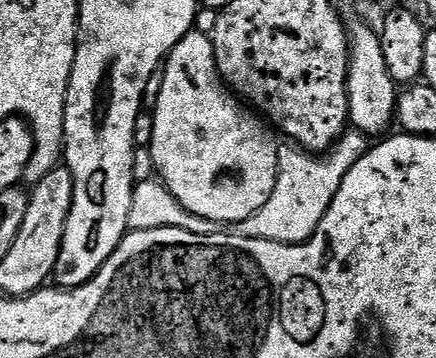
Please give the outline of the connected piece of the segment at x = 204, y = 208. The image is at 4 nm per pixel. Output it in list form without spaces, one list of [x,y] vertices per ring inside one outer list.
[[[188,32],[169,51],[163,61],[160,77],[161,89],[153,111],[151,145],[156,175],[161,183],[169,187],[174,198],[198,221],[211,218],[214,226],[242,224],[262,208],[267,198],[273,196],[279,147],[278,141],[273,141],[274,133],[230,91],[217,73],[213,42],[204,32]]]

